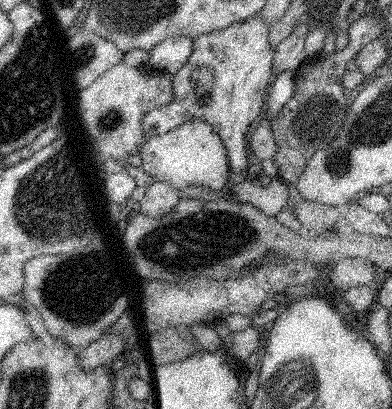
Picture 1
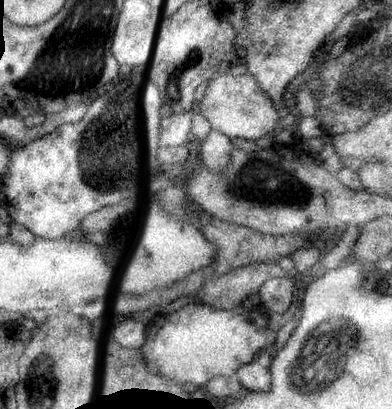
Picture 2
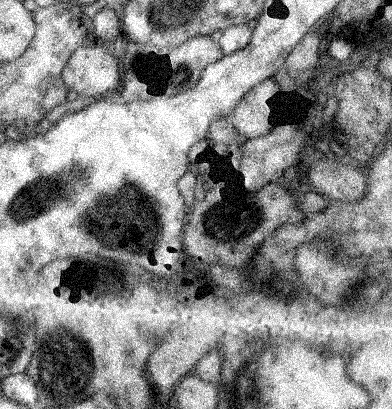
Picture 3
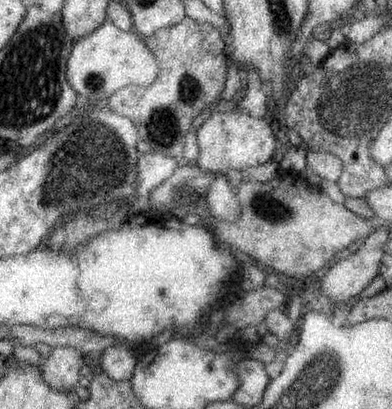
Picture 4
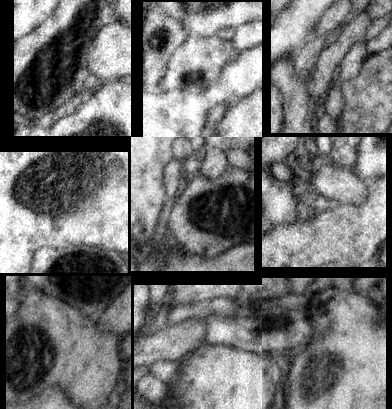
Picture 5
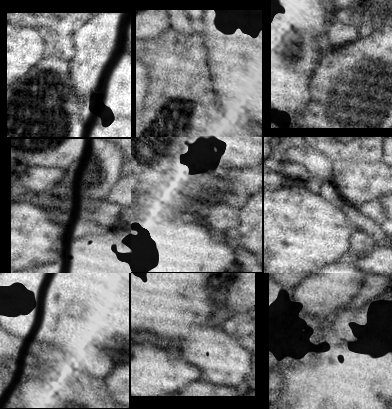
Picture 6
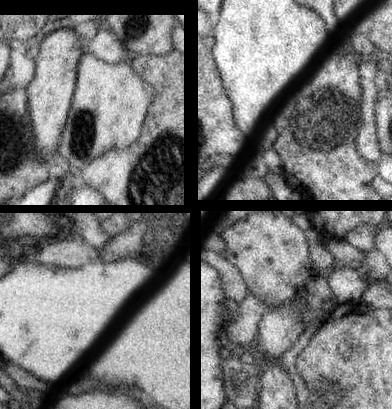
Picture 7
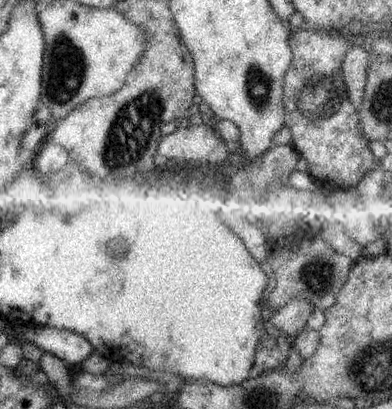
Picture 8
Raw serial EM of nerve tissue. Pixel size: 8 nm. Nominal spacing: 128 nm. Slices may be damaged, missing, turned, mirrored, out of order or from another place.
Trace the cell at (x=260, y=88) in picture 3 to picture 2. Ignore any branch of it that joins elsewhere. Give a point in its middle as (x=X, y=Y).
(x=234, y=106)

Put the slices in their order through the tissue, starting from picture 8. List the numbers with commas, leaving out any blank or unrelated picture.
8, 7, 6, 4, 2, 1, 5, 3

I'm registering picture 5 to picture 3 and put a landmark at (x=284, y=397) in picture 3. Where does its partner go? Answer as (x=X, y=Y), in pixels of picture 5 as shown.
(x=245, y=401)

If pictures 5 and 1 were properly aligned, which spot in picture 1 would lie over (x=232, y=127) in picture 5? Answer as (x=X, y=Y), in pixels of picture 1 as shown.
(x=159, y=151)

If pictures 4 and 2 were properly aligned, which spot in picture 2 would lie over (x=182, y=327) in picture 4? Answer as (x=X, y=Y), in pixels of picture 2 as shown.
(x=181, y=298)

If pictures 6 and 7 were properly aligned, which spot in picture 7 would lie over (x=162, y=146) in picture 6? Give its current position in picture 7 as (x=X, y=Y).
(x=162, y=182)

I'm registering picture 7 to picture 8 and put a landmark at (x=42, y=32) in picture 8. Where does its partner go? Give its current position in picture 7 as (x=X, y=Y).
(x=69, y=86)

